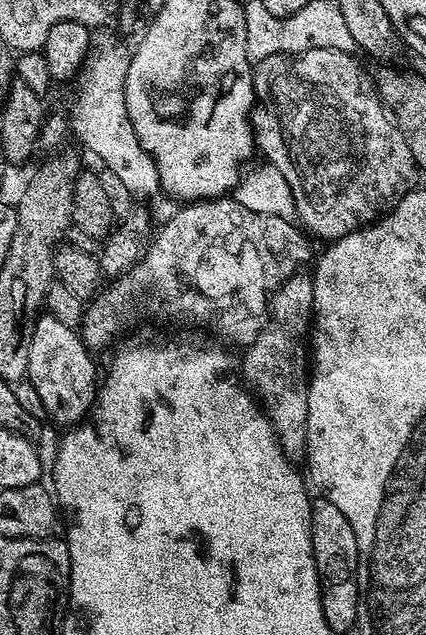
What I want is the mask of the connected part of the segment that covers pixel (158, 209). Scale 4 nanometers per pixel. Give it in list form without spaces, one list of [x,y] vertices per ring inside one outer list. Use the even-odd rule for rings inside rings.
[[[101,29],[92,36],[89,50],[93,52],[93,67],[89,67],[89,79],[85,79],[85,95],[76,93],[76,104],[71,114],[72,134],[85,145],[93,155],[102,159],[108,170],[114,171],[116,176],[123,181],[134,200],[153,203],[152,214],[165,217],[170,214],[170,200],[162,197],[159,169],[155,161],[143,149],[139,137],[135,135],[135,125],[131,125],[131,117],[127,113],[125,100],[125,82],[129,72],[131,58],[130,48],[117,43],[111,32]],[[169,202],[169,203],[168,203]]]

